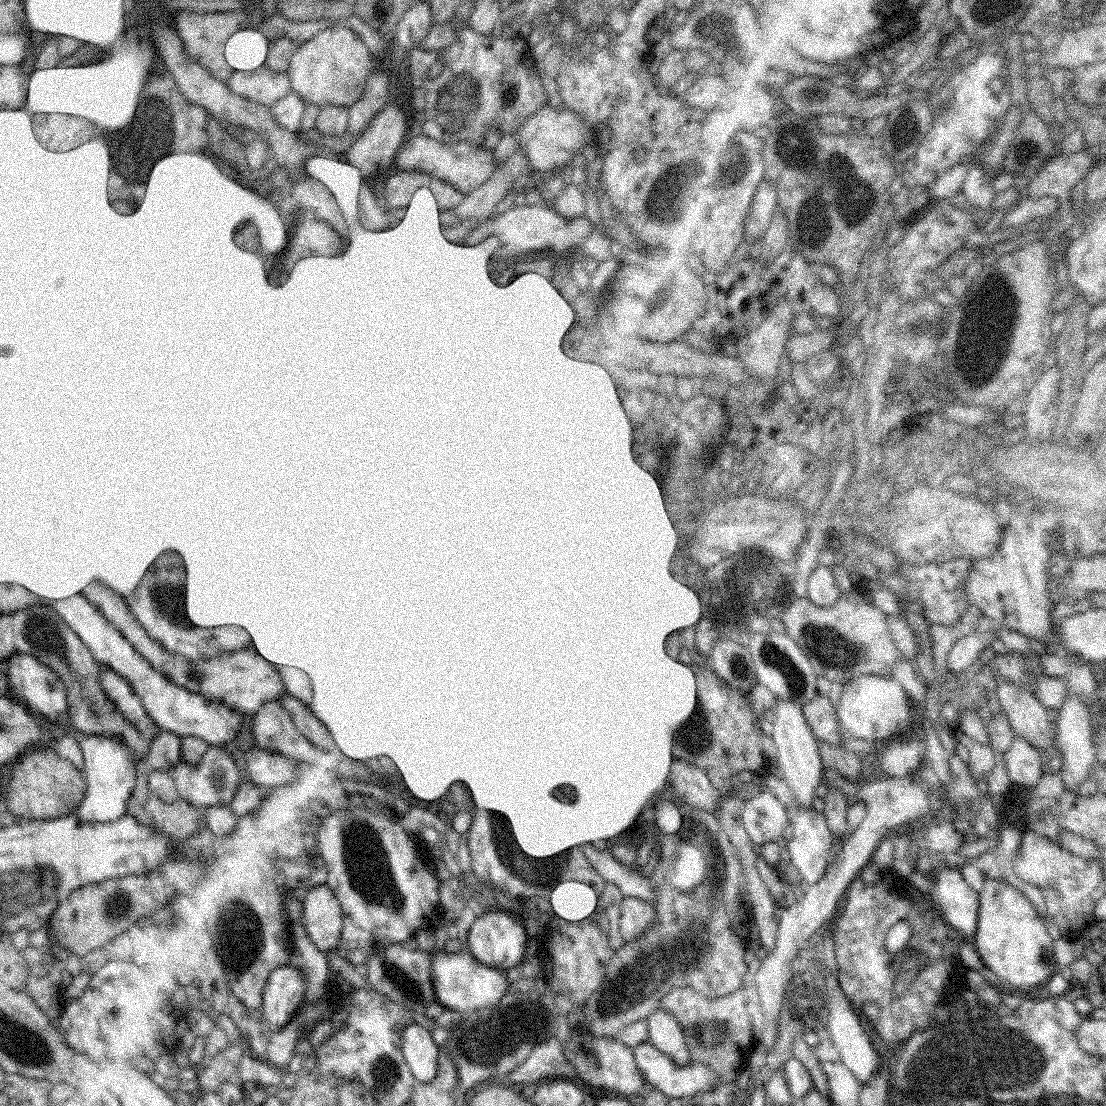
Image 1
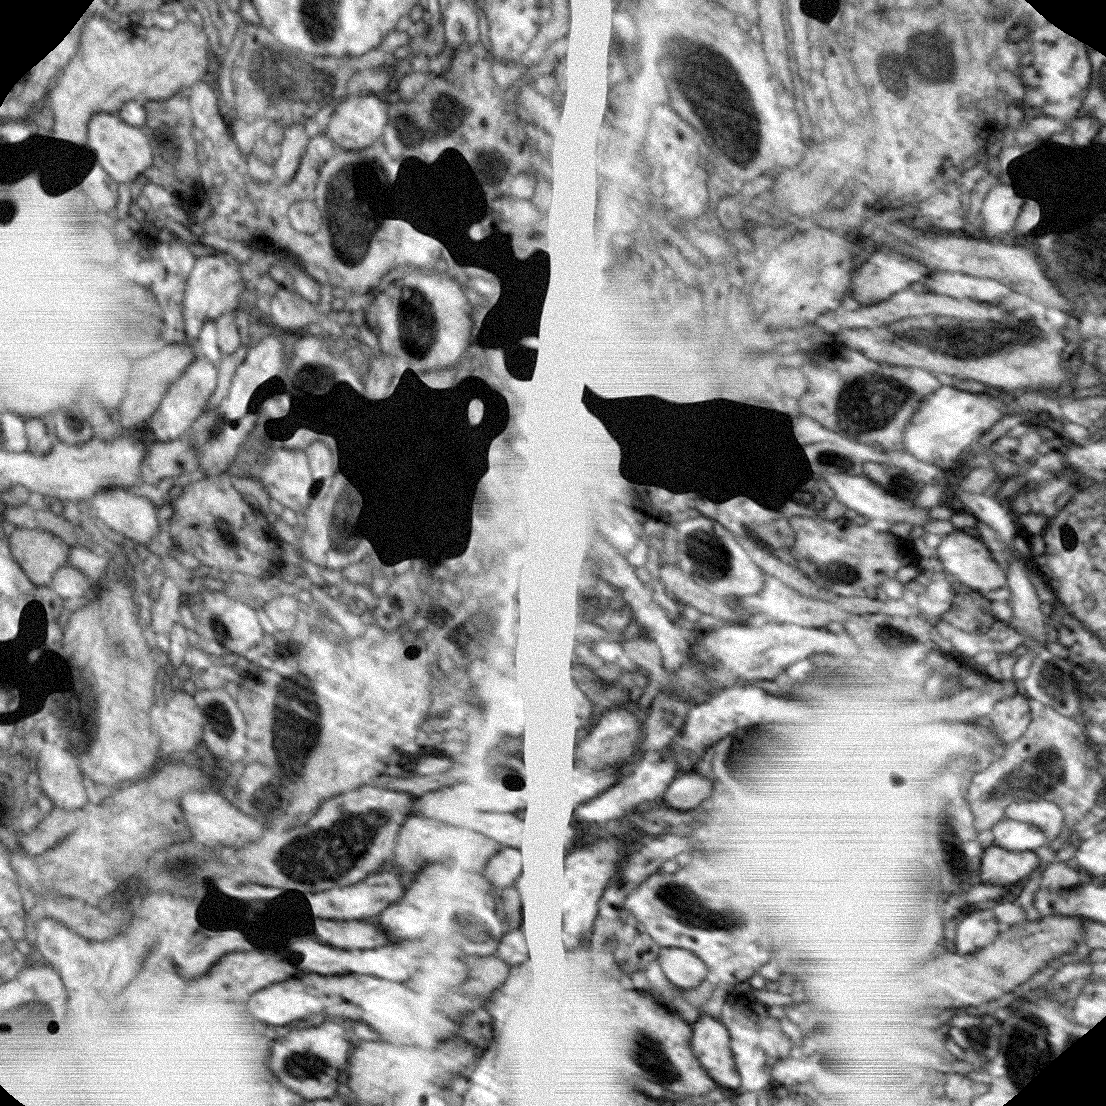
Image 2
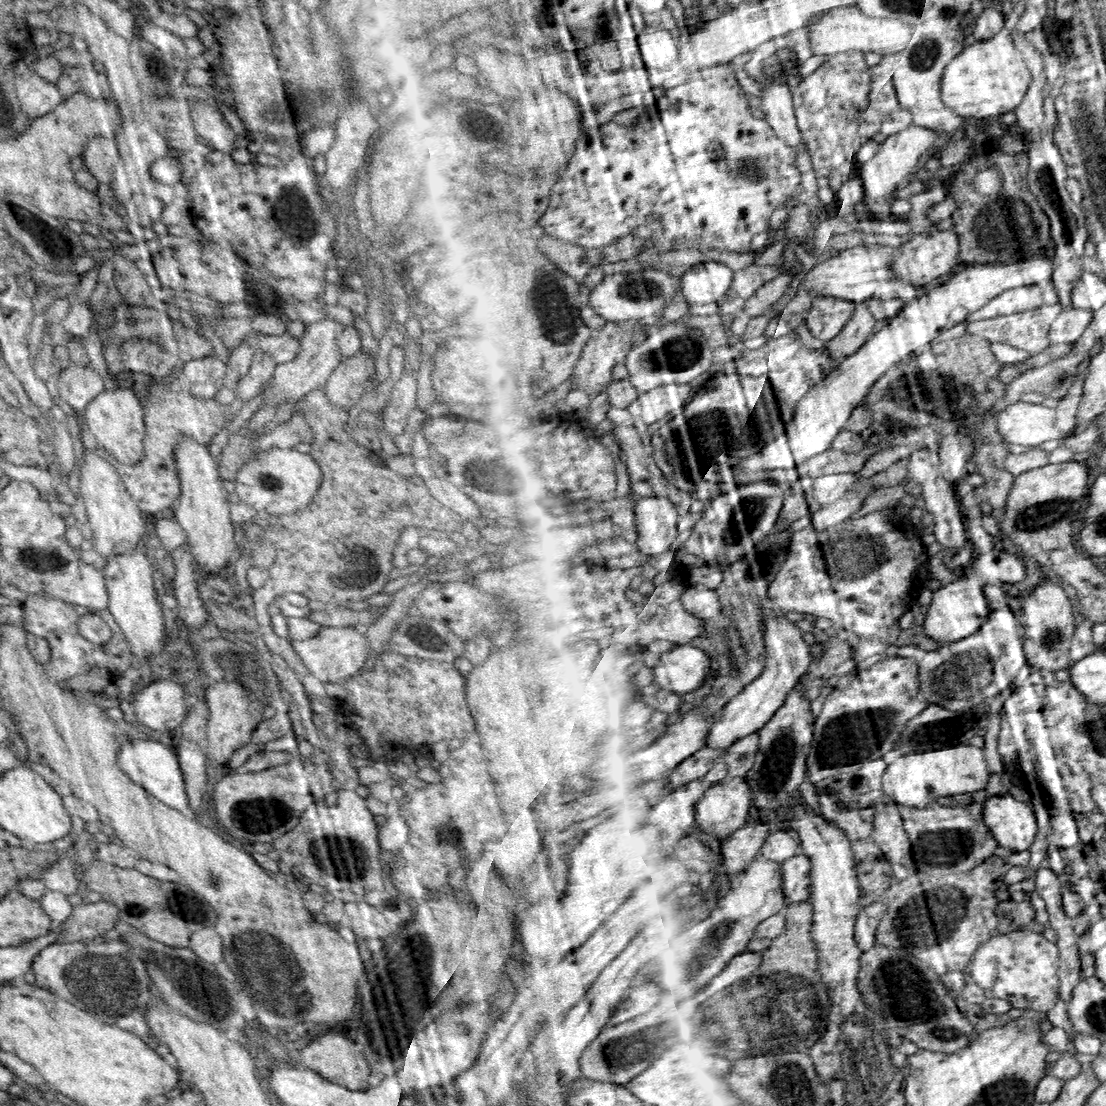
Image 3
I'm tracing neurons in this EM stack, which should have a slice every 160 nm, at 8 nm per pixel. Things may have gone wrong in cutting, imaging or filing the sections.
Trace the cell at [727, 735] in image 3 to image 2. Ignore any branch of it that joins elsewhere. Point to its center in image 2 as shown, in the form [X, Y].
[725, 713]

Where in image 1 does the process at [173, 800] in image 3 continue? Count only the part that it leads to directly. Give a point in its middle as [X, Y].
[374, 149]

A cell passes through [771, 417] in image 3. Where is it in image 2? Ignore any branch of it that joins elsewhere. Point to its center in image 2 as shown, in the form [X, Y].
[846, 561]

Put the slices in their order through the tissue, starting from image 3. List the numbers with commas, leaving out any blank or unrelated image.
3, 1, 2

